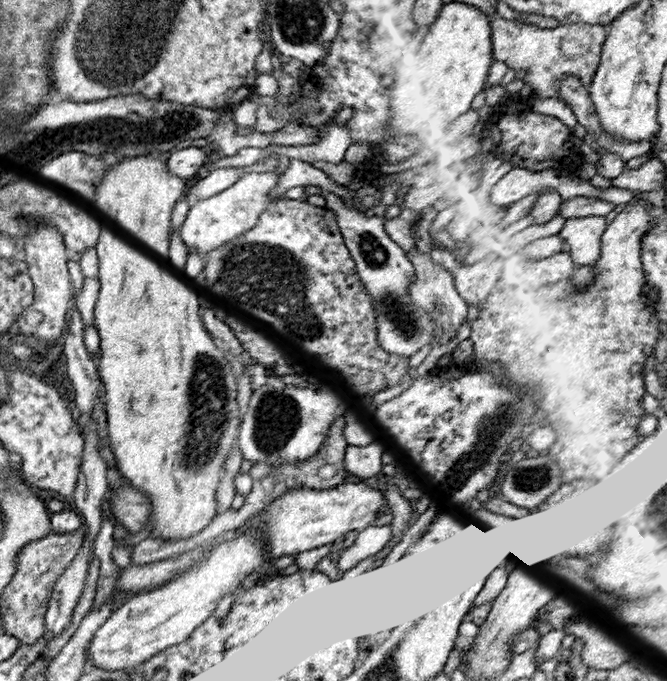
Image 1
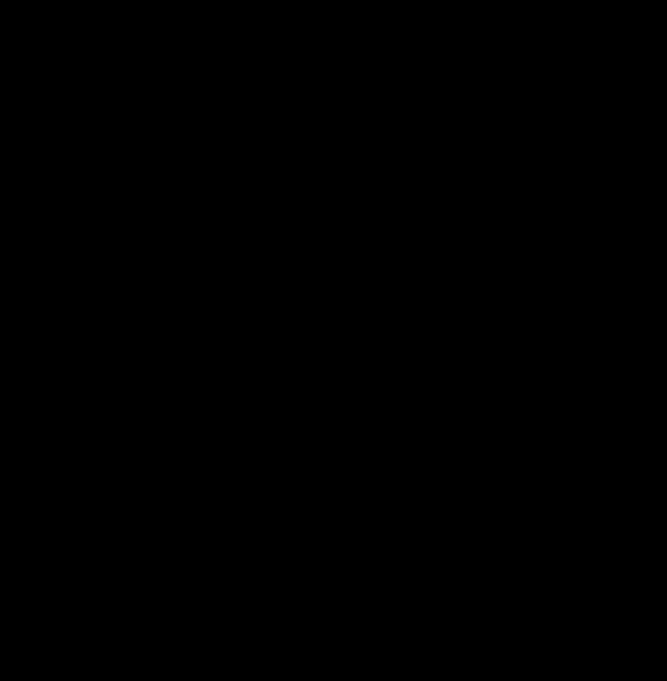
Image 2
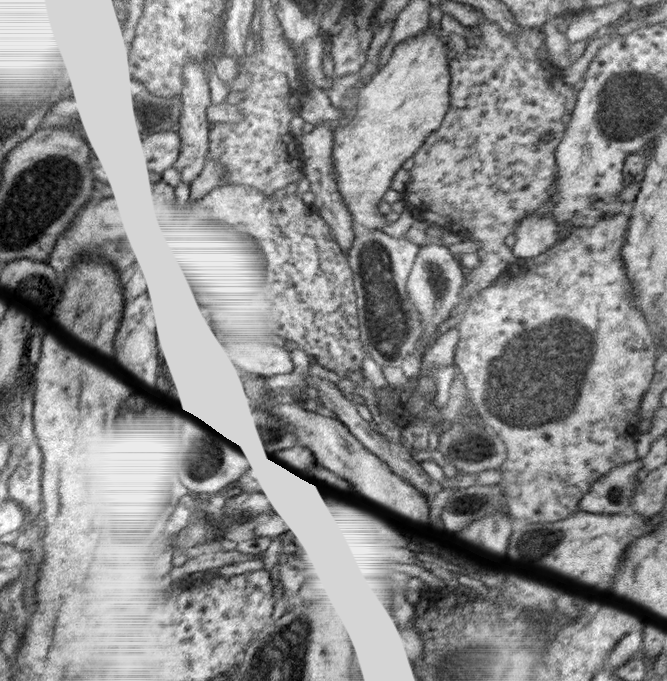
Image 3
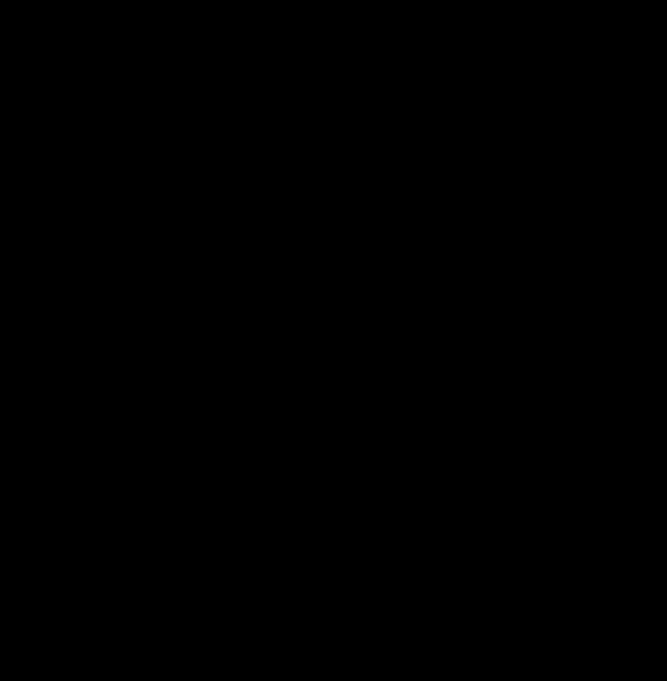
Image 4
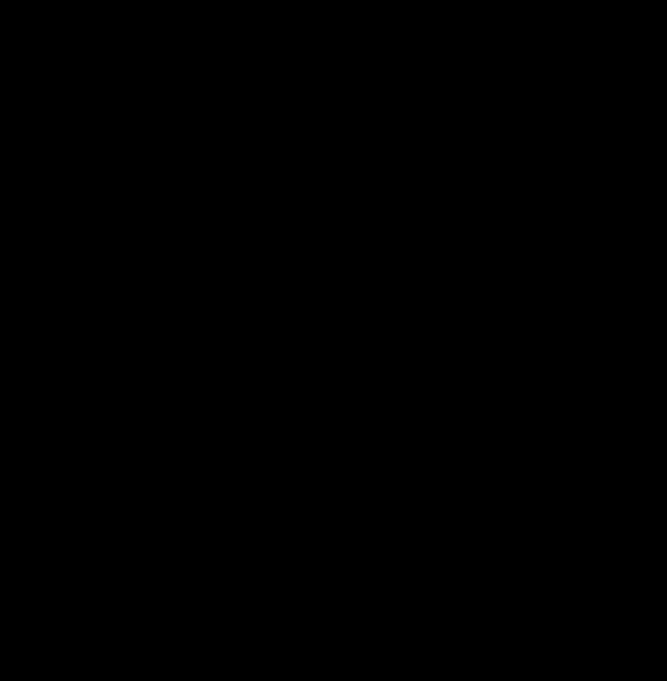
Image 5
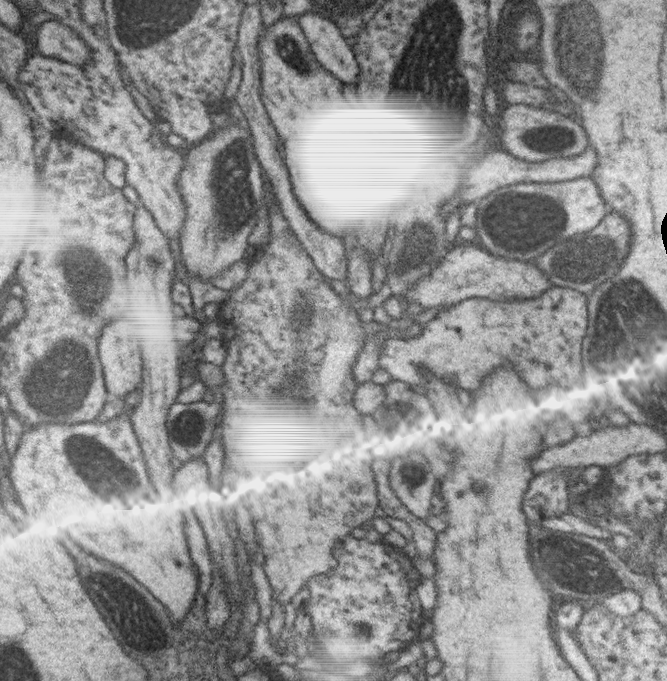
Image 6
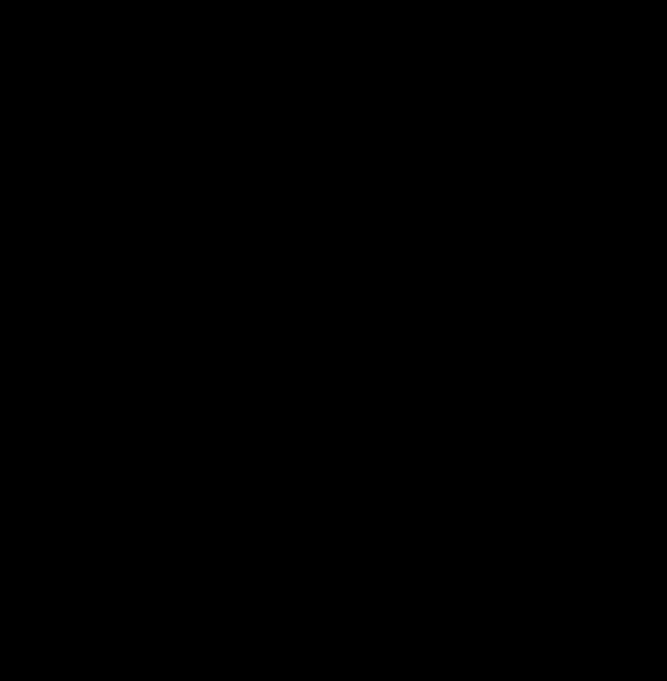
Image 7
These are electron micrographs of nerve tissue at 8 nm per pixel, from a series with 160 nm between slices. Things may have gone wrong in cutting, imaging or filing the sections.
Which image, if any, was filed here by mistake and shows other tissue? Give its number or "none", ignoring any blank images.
none

